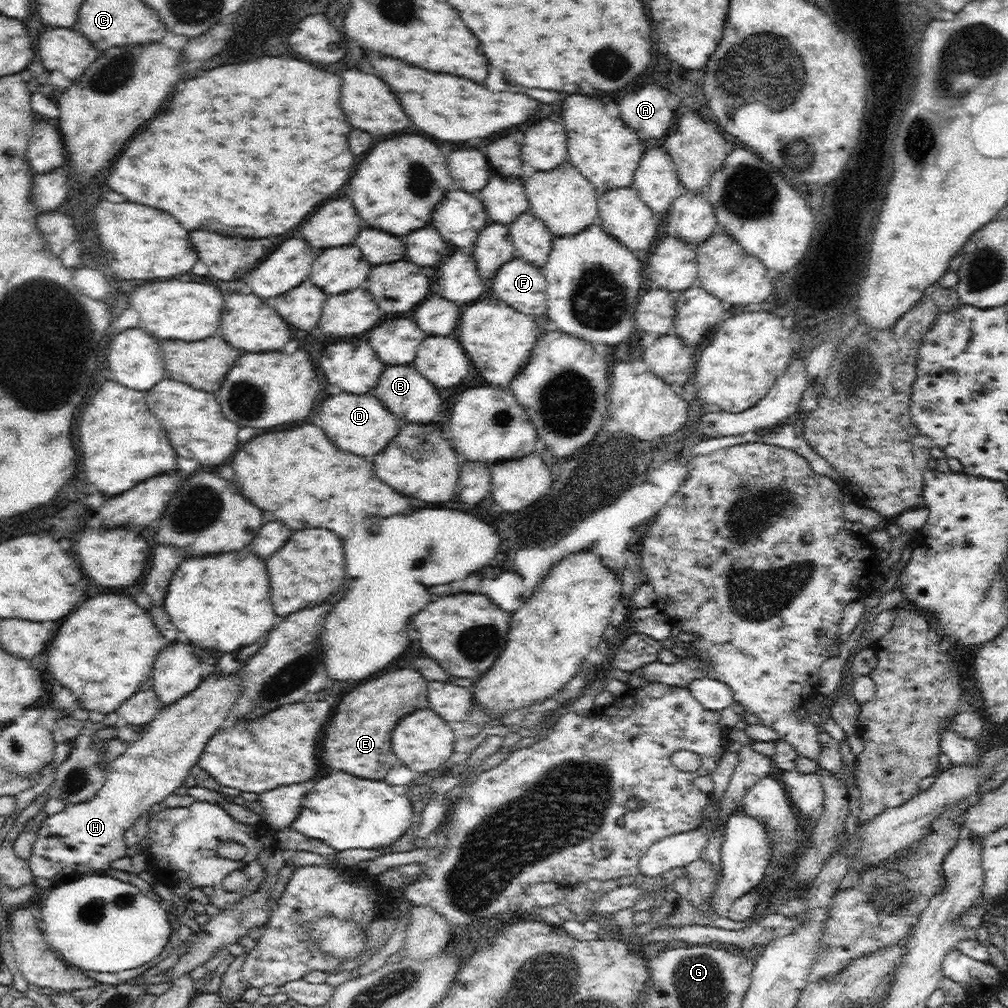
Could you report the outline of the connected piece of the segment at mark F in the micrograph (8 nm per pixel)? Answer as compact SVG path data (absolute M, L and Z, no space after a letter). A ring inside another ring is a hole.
M514 256L495 272L492 290L499 300L523 314L542 316L547 312L547 282L538 265Z

